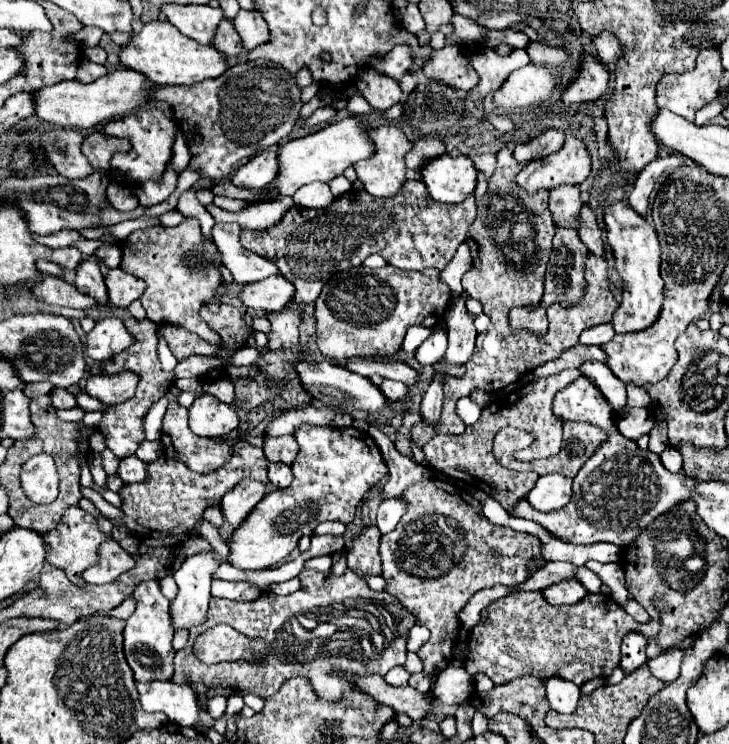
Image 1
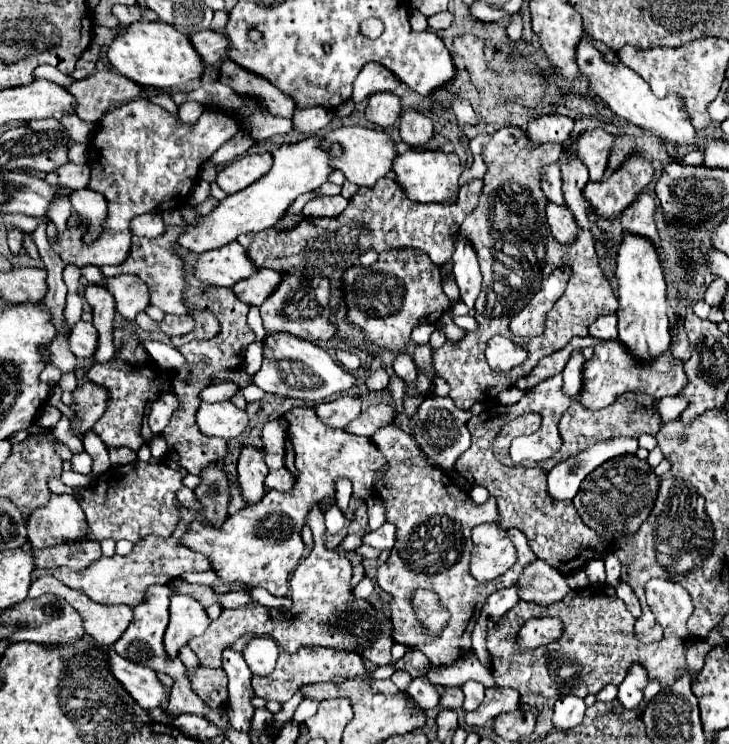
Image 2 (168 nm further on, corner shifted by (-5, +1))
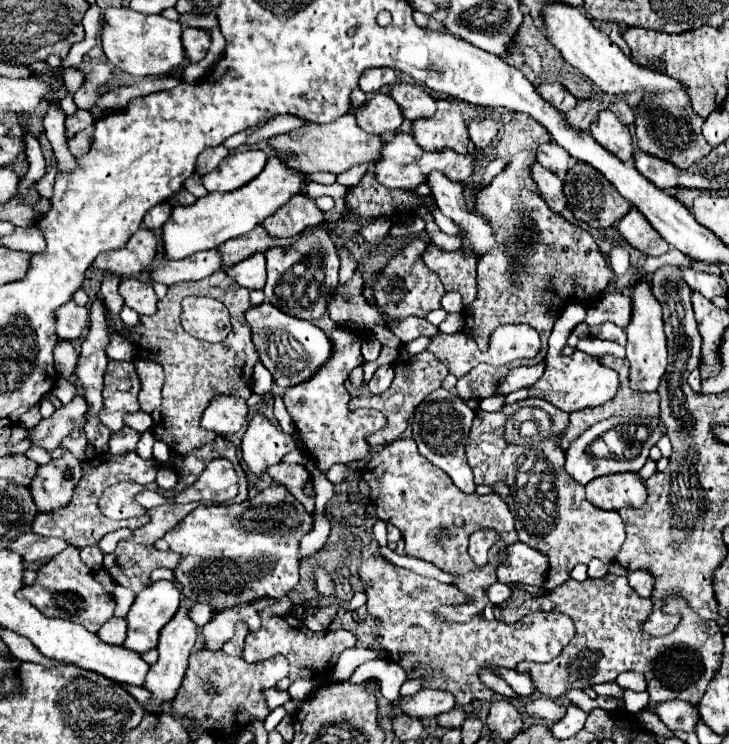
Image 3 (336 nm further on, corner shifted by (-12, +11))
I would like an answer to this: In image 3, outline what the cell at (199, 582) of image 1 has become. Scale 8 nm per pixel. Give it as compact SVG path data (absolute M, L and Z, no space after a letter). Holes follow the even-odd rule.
M180 607L178 613L172 617L172 621L160 631L160 645L158 645L158 661L150 667L148 671L148 677L146 677L146 683L144 687L148 691L152 691L152 699L148 703L144 703L144 709L150 711L150 713L160 713L160 705L164 701L172 701L178 687L180 687L180 681L184 677L184 671L186 671L186 665L188 665L188 655L194 647L194 641L196 641L196 635L198 635L198 625L190 619L188 615L188 607Z

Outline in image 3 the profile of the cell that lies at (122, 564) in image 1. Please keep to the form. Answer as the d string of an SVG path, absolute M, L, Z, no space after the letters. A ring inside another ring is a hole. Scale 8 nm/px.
M24 533L24 537L18 537L10 549L20 553L26 563L44 563L58 553L62 553L66 547L70 547L64 539L54 537L42 537L36 533Z

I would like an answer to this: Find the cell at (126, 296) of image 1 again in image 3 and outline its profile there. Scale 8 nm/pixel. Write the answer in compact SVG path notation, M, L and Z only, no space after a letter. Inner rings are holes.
M126 279L120 283L118 293L124 297L124 303L138 311L140 315L150 315L156 311L156 293L150 283L138 281L138 279Z

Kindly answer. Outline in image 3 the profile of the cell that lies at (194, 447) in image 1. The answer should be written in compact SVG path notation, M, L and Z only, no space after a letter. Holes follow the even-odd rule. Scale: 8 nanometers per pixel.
M220 271L200 281L170 285L168 295L162 301L158 301L158 311L154 315L140 317L142 325L132 329L134 333L138 333L138 337L144 337L144 339L132 339L138 351L144 351L144 349L150 351L154 347L158 349L156 357L154 357L154 351L152 355L138 355L138 357L140 359L152 357L164 367L166 381L162 387L162 405L158 409L160 425L166 433L170 447L180 455L188 455L204 447L216 437L214 431L200 427L200 419L202 419L204 409L208 407L210 397L218 393L250 397L252 393L250 377L252 377L252 367L258 359L258 353L252 343L252 329L246 321L246 309L252 309L250 291L236 285L236 281L232 281L226 275L226 271ZM188 295L212 295L228 307L230 319L232 319L232 331L222 343L206 343L184 333L180 325L180 311L182 311L180 303Z

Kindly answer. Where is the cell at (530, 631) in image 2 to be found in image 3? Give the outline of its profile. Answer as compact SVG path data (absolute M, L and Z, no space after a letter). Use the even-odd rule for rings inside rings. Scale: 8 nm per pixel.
M382 557L362 561L358 573L362 581L366 581L368 613L380 619L376 637L390 661L404 667L408 679L424 677L424 687L450 691L458 705L466 705L474 699L492 699L494 691L478 679L480 667L500 665L514 669L524 659L538 663L552 661L576 633L574 621L558 611L534 611L510 627L500 621L490 623L484 615L480 615L478 623L442 623L434 615L436 607L456 607L468 601L464 593L454 589L454 585L416 575L384 561Z

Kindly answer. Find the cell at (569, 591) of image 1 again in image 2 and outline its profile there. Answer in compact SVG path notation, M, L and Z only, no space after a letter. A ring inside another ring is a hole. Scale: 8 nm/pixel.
M541 559L525 567L521 579L517 579L517 587L523 601L543 607L561 601L571 591L571 587L567 585L567 577Z

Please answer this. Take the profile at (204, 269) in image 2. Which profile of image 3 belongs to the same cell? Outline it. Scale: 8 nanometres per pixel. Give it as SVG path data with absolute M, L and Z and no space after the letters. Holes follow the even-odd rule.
M208 249L194 253L180 261L168 261L162 267L152 271L152 279L164 285L174 285L182 281L198 281L210 277L216 271L222 271L222 255L218 249Z

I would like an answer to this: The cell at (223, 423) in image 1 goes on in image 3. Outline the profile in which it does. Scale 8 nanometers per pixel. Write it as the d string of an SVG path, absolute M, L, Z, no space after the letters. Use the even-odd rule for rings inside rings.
M216 395L202 415L202 427L216 431L222 437L234 435L244 427L246 415L246 399L234 395Z

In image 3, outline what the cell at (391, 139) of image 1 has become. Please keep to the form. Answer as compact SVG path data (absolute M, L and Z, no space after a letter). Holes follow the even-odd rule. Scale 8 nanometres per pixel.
M346 113L326 125L308 123L308 125L302 125L300 129L290 131L290 133L272 137L270 145L278 151L278 157L286 159L294 169L300 169L306 175L316 173L316 171L330 171L334 175L340 175L340 173L344 173L356 165L362 165L362 163L376 165L382 157L380 151L384 147L384 141L380 139L380 135L364 131L358 125L356 115Z

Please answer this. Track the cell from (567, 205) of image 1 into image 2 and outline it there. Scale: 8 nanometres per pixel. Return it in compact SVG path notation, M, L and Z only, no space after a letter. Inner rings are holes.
M551 163L541 169L541 189L545 197L557 205L565 205L563 193L561 193L561 171L559 163Z

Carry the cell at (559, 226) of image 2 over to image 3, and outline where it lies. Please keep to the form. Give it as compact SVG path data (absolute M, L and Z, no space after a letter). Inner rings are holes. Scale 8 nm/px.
M536 163L532 167L532 175L538 183L538 191L544 197L544 201L548 203L548 207L554 213L562 213L564 209L568 209L568 201L564 195L564 181L560 177L556 177L552 171L544 169L540 163Z

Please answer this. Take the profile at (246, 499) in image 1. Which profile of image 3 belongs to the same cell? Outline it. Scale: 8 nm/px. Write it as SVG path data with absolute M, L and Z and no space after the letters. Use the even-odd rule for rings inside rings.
M260 413L254 415L242 437L242 457L256 477L260 477L270 465L280 463L292 449L296 449L294 439Z

